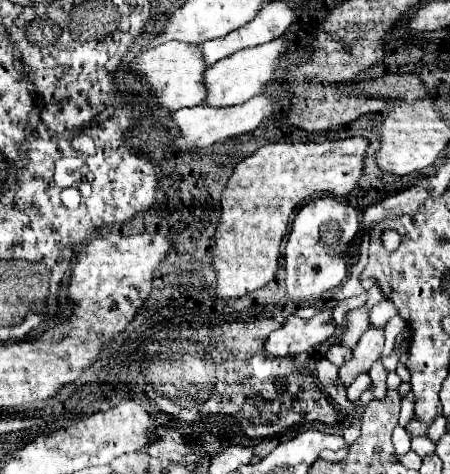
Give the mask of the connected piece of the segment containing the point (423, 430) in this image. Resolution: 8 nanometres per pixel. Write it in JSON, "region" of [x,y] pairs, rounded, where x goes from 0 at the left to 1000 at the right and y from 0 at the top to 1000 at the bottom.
{"region":[[[922,884],[913,886],[900,899],[900,907],[911,922],[951,920],[951,903],[953,897],[944,897],[944,892],[931,892],[931,888]]]}

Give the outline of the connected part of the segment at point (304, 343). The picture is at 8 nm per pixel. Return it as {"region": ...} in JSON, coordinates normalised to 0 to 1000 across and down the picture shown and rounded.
{"region":[[[731,652],[704,660],[691,673],[669,673],[647,665],[638,681],[607,698],[589,719],[589,741],[607,753],[638,753],[638,749],[669,749],[687,736],[722,724],[744,703],[740,665]]]}

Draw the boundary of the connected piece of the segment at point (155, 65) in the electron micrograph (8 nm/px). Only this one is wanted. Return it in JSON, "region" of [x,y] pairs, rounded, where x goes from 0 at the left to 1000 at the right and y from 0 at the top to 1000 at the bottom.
{"region":[[[367,91],[300,120],[282,146],[300,162],[336,179],[336,192],[349,205],[353,222],[376,234],[442,222],[456,209],[456,184],[447,175],[447,158],[460,141],[456,133],[447,133],[447,120],[438,116],[438,99],[402,99],[402,91]]]}

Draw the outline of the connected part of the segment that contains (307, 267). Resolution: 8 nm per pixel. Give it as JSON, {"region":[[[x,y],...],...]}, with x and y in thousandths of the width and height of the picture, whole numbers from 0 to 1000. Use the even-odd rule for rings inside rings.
{"region":[[[709,416],[673,432],[656,462],[633,517],[633,576],[638,576],[638,618],[664,639],[700,639],[722,627],[722,618],[753,601],[789,542],[780,542],[780,521],[789,521],[789,500],[802,496],[802,445],[758,428],[744,416]]]}

